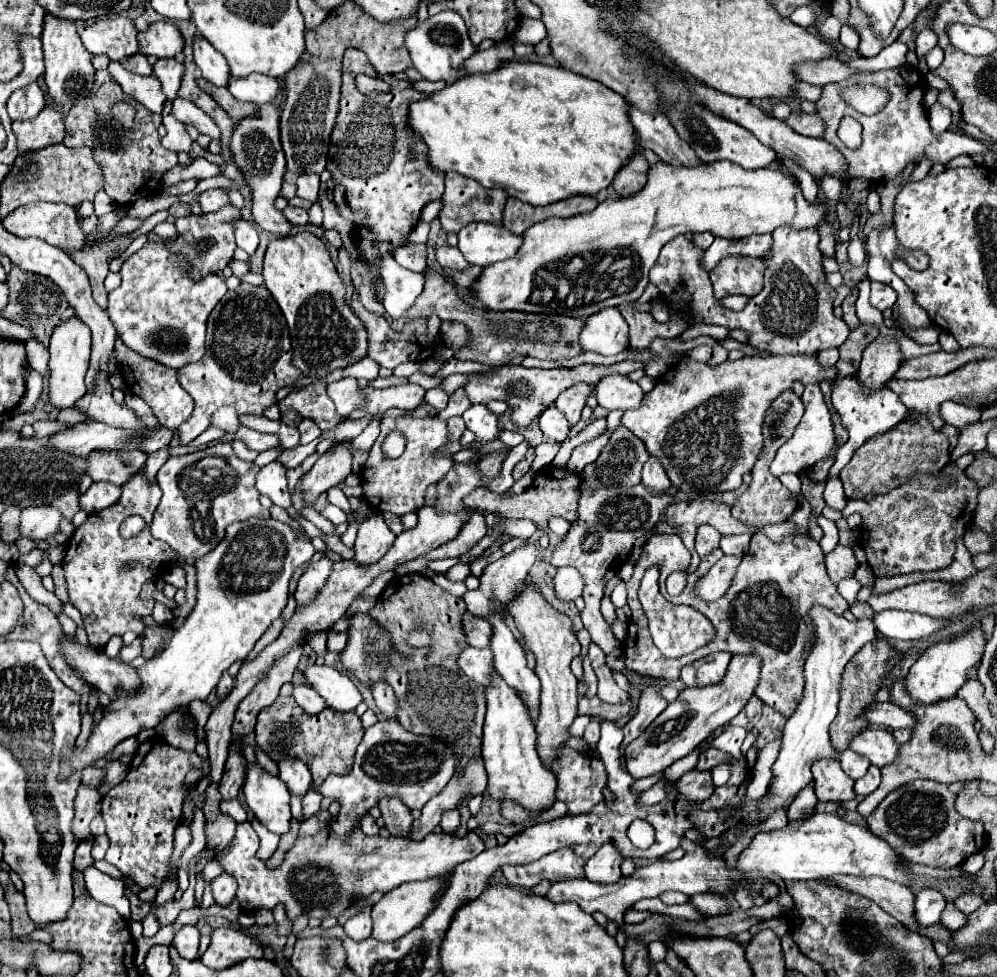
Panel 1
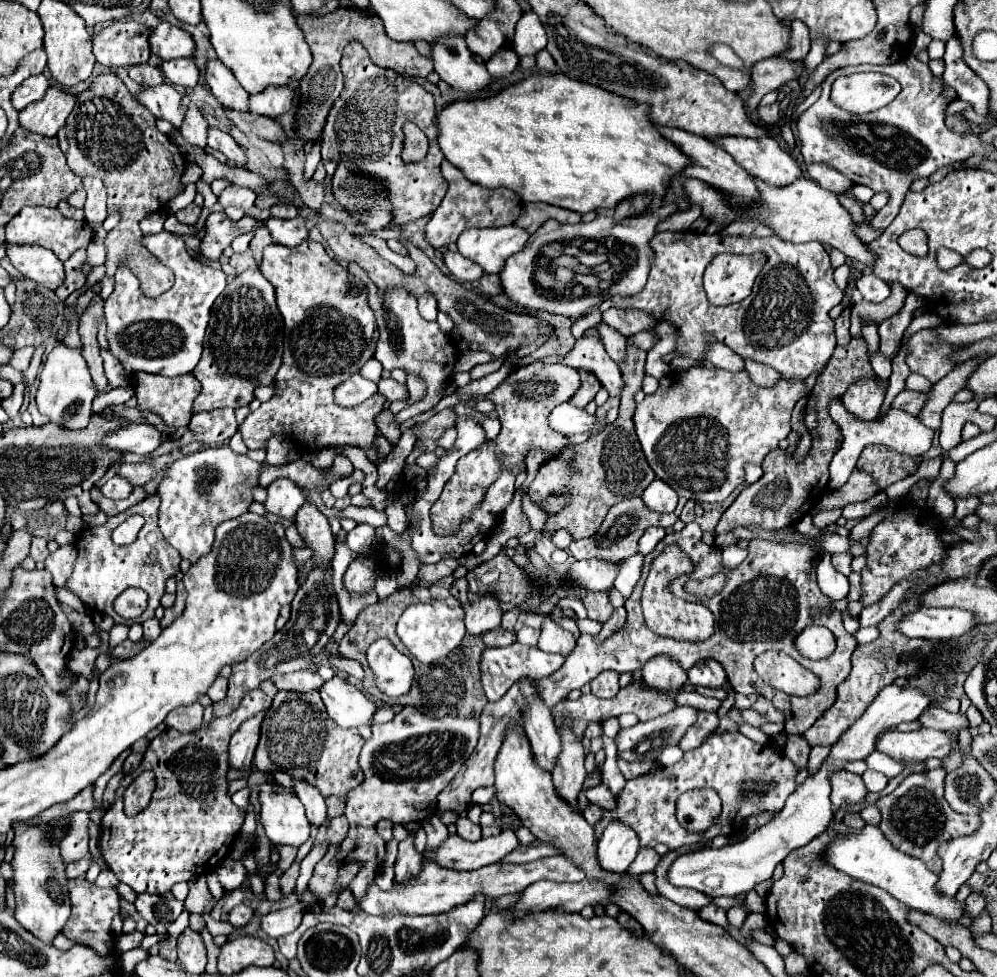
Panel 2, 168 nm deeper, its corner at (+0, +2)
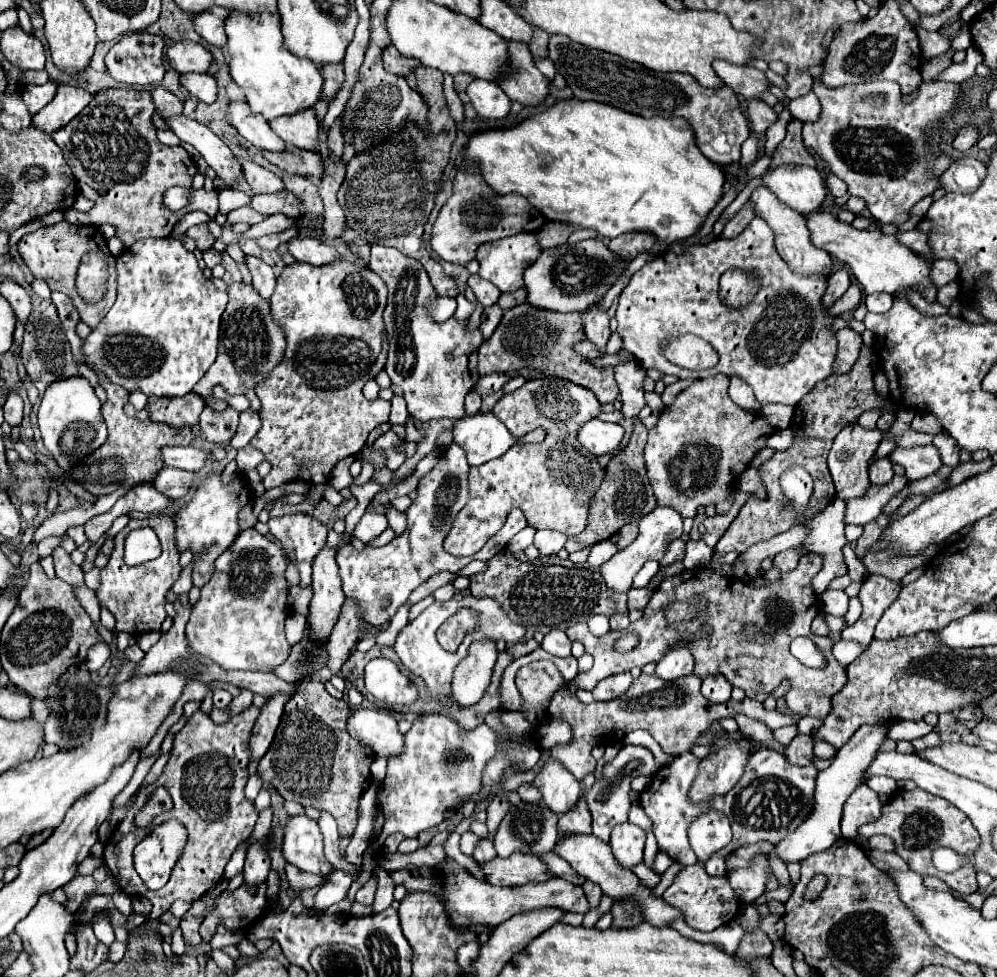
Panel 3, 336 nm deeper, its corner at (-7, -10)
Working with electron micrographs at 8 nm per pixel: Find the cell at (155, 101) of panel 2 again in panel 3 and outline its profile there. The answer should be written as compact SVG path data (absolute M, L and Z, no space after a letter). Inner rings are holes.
M186 115L168 117L166 125L180 141L194 145L202 153L204 161L216 171L218 177L222 177L226 181L228 187L232 187L234 179L242 177L240 161L206 125L198 123L196 119L190 119Z

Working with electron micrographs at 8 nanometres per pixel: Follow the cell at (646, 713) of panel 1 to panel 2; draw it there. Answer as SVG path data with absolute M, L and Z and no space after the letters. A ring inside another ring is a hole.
M655 655L655 659L649 659L649 663L643 665L641 673L643 683L657 691L679 689L687 683L687 673L669 655Z

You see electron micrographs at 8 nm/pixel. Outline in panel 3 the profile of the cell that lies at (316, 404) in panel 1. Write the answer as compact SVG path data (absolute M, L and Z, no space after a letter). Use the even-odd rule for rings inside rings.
M338 259L336 263L314 267L310 263L286 265L276 279L276 289L270 297L274 319L286 333L286 353L282 365L278 365L266 381L256 387L256 395L262 403L260 419L262 427L250 441L250 447L262 451L264 459L272 465L272 471L264 477L264 487L280 487L290 479L302 479L306 483L324 483L330 477L332 467L348 457L360 453L366 445L368 433L388 421L391 403L383 399L366 401L362 387L366 381L378 375L376 359L384 341L382 311L386 307L386 285L364 263L348 263Z

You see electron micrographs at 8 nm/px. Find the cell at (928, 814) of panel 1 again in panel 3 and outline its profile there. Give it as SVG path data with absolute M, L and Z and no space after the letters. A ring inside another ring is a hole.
M916 787L912 791L896 791L890 795L888 803L882 807L882 815L872 823L862 825L858 829L858 833L864 837L872 837L876 833L892 837L896 843L896 853L908 863L910 869L918 871L920 875L938 877L952 891L968 895L968 893L974 893L978 889L976 872L970 865L964 865L960 870L953 873L940 873L932 865L932 851L936 847L950 847L950 849L964 853L964 855L972 853L974 847L978 847L976 827L970 823L970 819L960 809L956 809L952 803L948 803L942 797L934 797L926 791L922 791L920 787Z

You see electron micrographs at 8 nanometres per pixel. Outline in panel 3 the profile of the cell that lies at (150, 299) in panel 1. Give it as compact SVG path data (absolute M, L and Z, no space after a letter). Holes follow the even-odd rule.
M140 239L130 249L116 257L116 281L118 299L102 323L86 337L84 355L92 361L112 383L128 391L144 391L156 397L182 397L192 391L192 387L204 377L208 367L216 359L218 339L220 339L220 317L226 309L228 295L218 291L212 281L208 281L194 253L190 253L180 239Z

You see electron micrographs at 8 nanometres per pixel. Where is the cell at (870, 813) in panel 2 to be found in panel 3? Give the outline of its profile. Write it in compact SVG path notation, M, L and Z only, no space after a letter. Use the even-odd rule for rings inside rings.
M874 835L874 837L870 837L868 847L880 849L880 851L894 851L894 841L886 835Z

